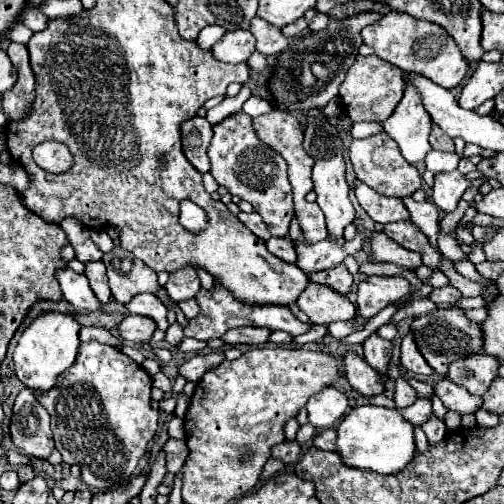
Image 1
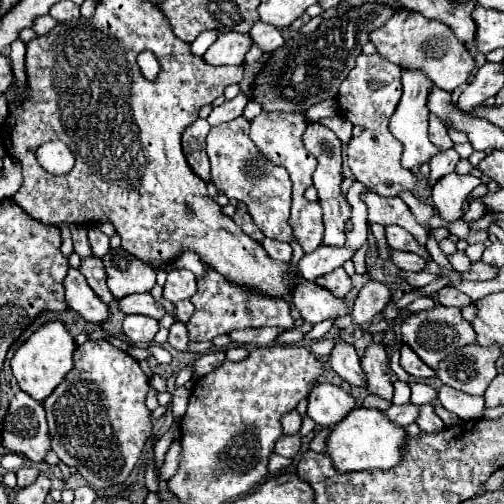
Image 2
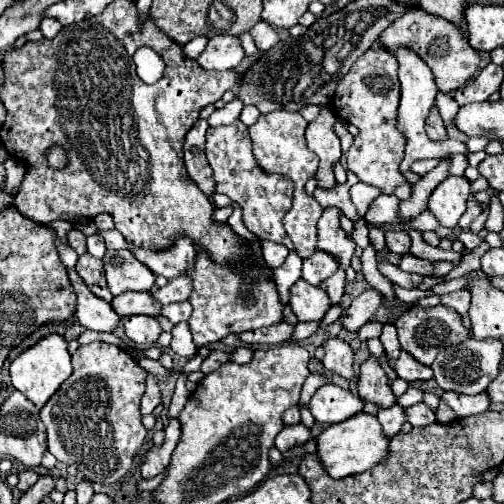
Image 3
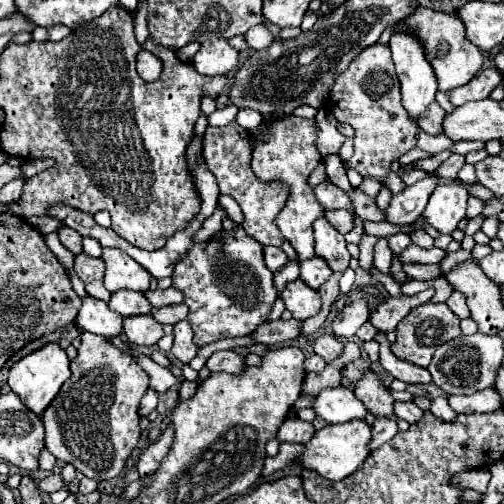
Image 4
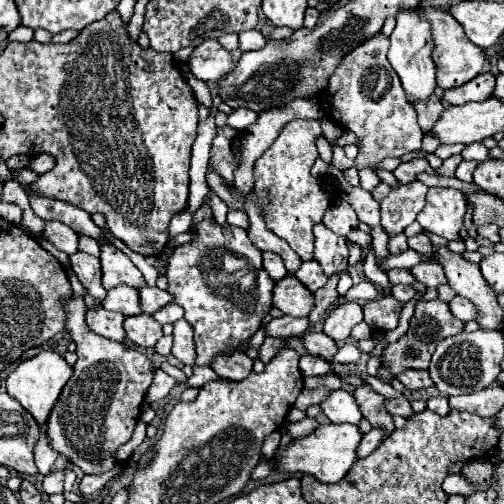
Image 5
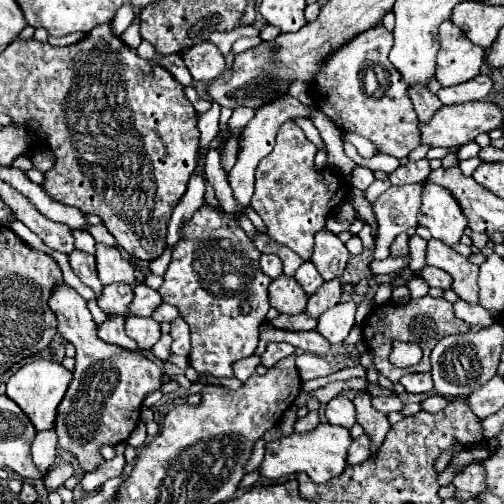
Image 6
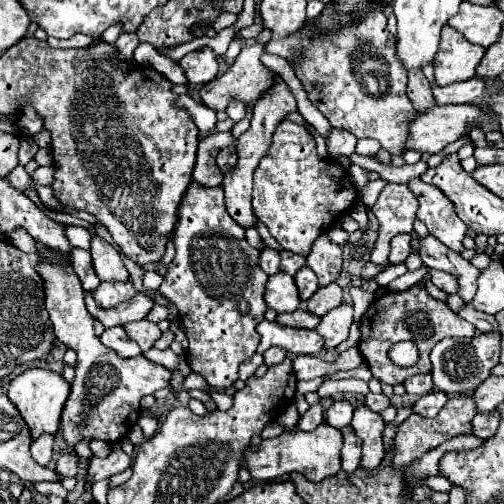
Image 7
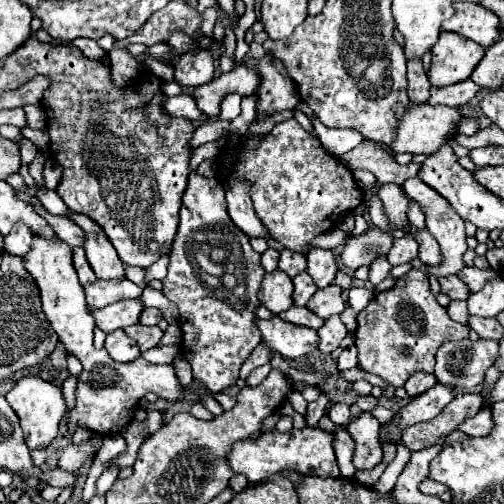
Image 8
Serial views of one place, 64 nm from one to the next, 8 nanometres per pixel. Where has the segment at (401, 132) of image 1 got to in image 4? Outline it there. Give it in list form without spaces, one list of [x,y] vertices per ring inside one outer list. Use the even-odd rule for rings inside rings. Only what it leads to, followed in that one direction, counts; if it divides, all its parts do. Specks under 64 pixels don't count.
[[[394,34],[388,46],[392,50],[392,60],[402,86],[402,104],[408,118],[418,126],[418,118],[428,110],[436,96],[434,70],[414,36]],[[418,128],[418,134],[416,134],[416,148],[428,152],[430,156],[434,154],[440,154],[444,150],[450,150],[456,142],[454,140],[438,140],[436,136],[428,136],[422,128]]]

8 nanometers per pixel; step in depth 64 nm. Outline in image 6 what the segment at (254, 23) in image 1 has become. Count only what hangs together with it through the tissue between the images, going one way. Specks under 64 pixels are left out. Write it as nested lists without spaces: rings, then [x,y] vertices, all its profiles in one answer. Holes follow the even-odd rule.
[[[246,36],[246,38],[240,38],[240,40],[236,40],[236,42],[234,42],[232,52],[234,52],[234,54],[240,54],[240,52],[244,52],[244,50],[256,48],[260,42],[262,42],[262,38],[260,38],[260,36]]]

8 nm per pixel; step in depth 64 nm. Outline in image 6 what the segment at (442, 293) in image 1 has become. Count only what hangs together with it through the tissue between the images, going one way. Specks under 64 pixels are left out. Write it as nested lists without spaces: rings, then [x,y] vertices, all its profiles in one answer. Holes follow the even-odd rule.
[[[462,298],[458,302],[454,302],[454,314],[456,318],[468,322],[468,324],[476,324],[480,328],[484,326],[490,326],[492,324],[492,318],[490,318],[490,312],[486,308],[482,308],[480,304],[470,304],[470,302],[464,302]]]

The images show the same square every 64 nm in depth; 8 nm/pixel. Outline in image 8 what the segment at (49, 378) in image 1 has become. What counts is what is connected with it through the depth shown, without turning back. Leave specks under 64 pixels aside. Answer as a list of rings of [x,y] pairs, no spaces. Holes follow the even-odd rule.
[[[28,374],[22,376],[20,380],[16,380],[14,388],[6,394],[8,404],[14,408],[14,412],[20,418],[20,424],[24,428],[24,440],[28,444],[30,450],[34,448],[46,448],[58,434],[58,424],[62,420],[62,416],[66,414],[66,400],[64,400],[64,392],[56,382],[50,380],[42,380],[38,374]]]

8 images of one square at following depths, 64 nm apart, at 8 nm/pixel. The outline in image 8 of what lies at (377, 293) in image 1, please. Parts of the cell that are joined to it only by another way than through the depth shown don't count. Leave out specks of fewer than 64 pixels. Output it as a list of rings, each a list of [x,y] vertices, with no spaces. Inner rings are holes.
[[[340,314],[330,316],[322,324],[322,328],[318,330],[318,336],[320,336],[320,348],[318,350],[320,352],[334,352],[340,346],[340,342],[344,340],[346,334],[348,334],[348,330],[346,330]]]

